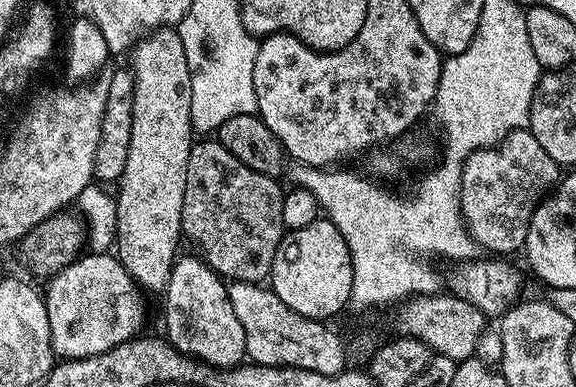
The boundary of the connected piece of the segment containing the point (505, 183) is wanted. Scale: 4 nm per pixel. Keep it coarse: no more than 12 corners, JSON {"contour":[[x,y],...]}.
{"contour":[[526,129],[462,166],[462,215],[490,255],[523,248],[560,167]]}

